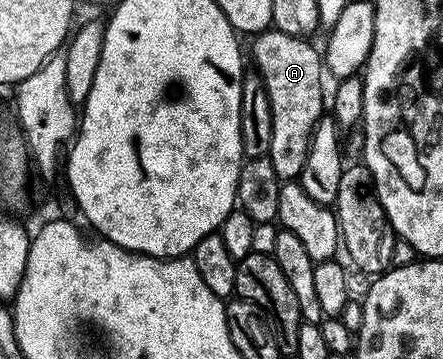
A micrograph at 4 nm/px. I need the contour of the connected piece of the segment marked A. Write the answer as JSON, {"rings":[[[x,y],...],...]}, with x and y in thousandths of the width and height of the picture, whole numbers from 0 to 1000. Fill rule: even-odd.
{"rings":[[[603,81],[576,95],[573,109],[573,175],[585,214],[596,226],[596,248],[605,270],[605,292],[614,304],[614,404],[607,440],[616,468],[637,504],[670,501],[673,487],[686,471],[686,437],[695,437],[695,404],[704,382],[704,359],[713,337],[731,318],[727,301],[727,209],[731,212],[731,164],[700,114],[677,103],[659,103],[650,92],[632,92],[616,81]]]}

